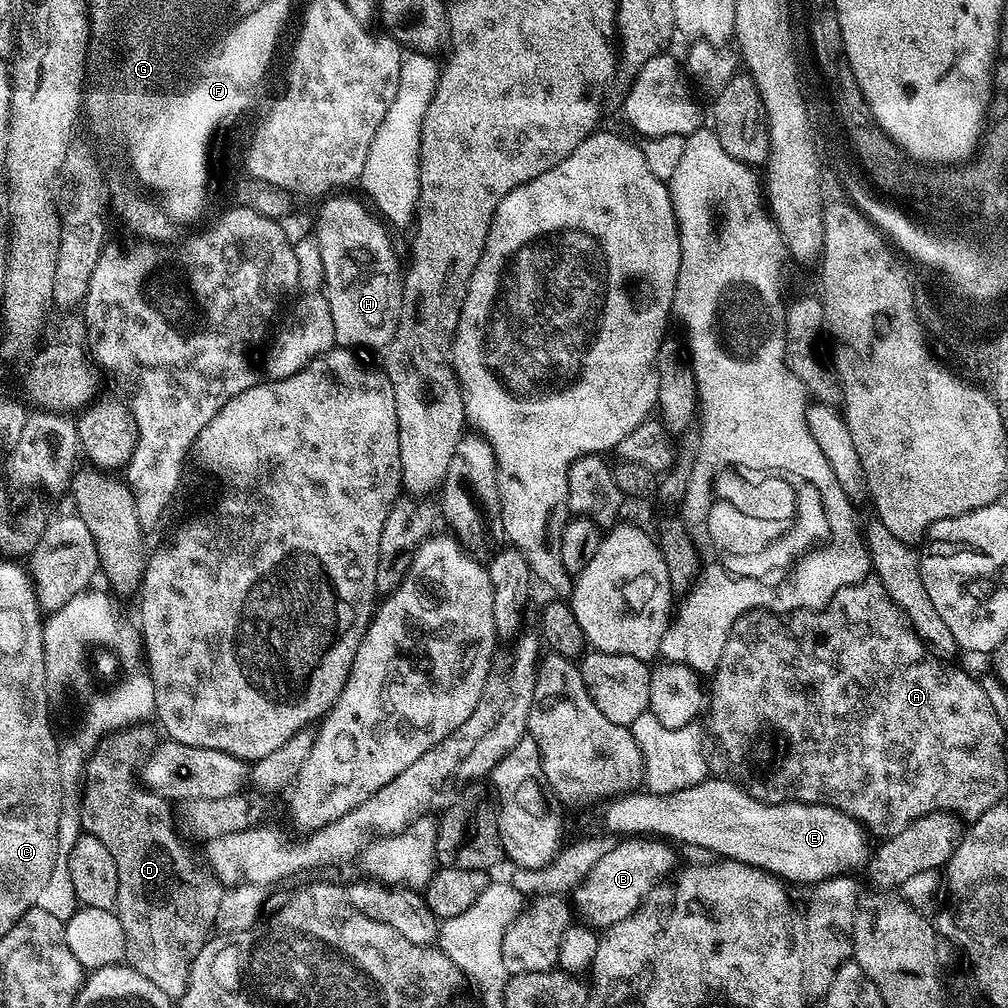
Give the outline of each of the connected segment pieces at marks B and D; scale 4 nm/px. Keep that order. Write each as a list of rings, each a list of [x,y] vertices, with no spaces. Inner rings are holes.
[[[624,838],[616,843],[614,850],[610,850],[608,854],[592,870],[590,870],[584,881],[581,882],[574,891],[575,907],[580,907],[580,912],[585,921],[589,925],[595,926],[600,930],[607,930],[613,924],[622,922],[626,918],[630,918],[635,912],[641,911],[645,907],[644,899],[651,894],[656,888],[656,883],[663,876],[668,876],[672,871],[675,873],[676,868],[676,852],[671,843],[665,842],[660,838]]]
[[[148,722],[131,724],[95,741],[82,773],[79,827],[87,835],[98,838],[98,842],[110,850],[114,866],[118,866],[118,902],[114,911],[122,922],[127,967],[142,974],[142,978],[150,978],[162,994],[178,998],[186,990],[194,958],[210,939],[225,885],[180,837],[173,805],[138,779],[137,773],[147,765],[158,743],[157,729],[152,726]]]

